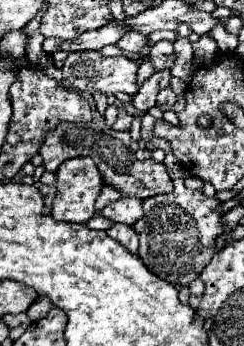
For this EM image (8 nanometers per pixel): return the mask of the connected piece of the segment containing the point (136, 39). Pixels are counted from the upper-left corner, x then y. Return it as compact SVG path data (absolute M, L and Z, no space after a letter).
M132 31L132 33L126 33L126 35L118 41L118 47L120 47L122 51L126 51L128 55L134 55L134 53L138 53L138 51L146 45L146 41L148 41L146 35Z

